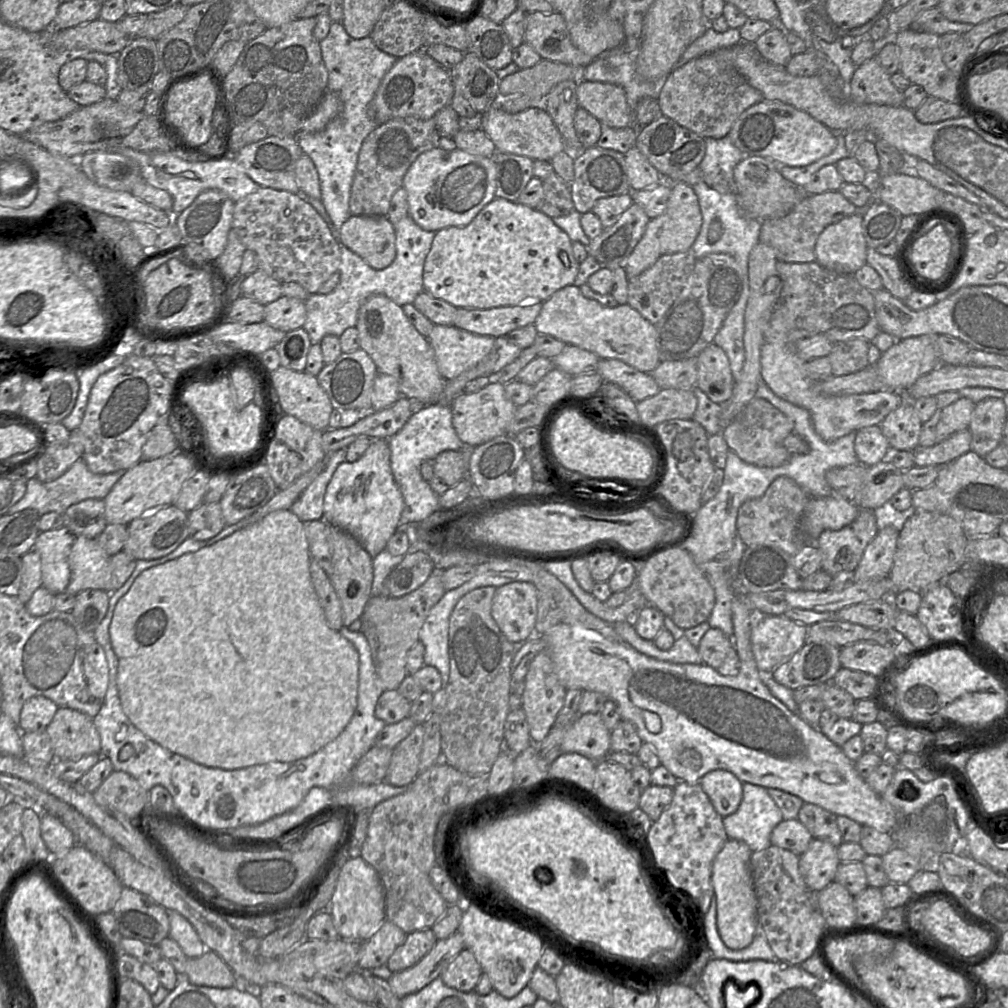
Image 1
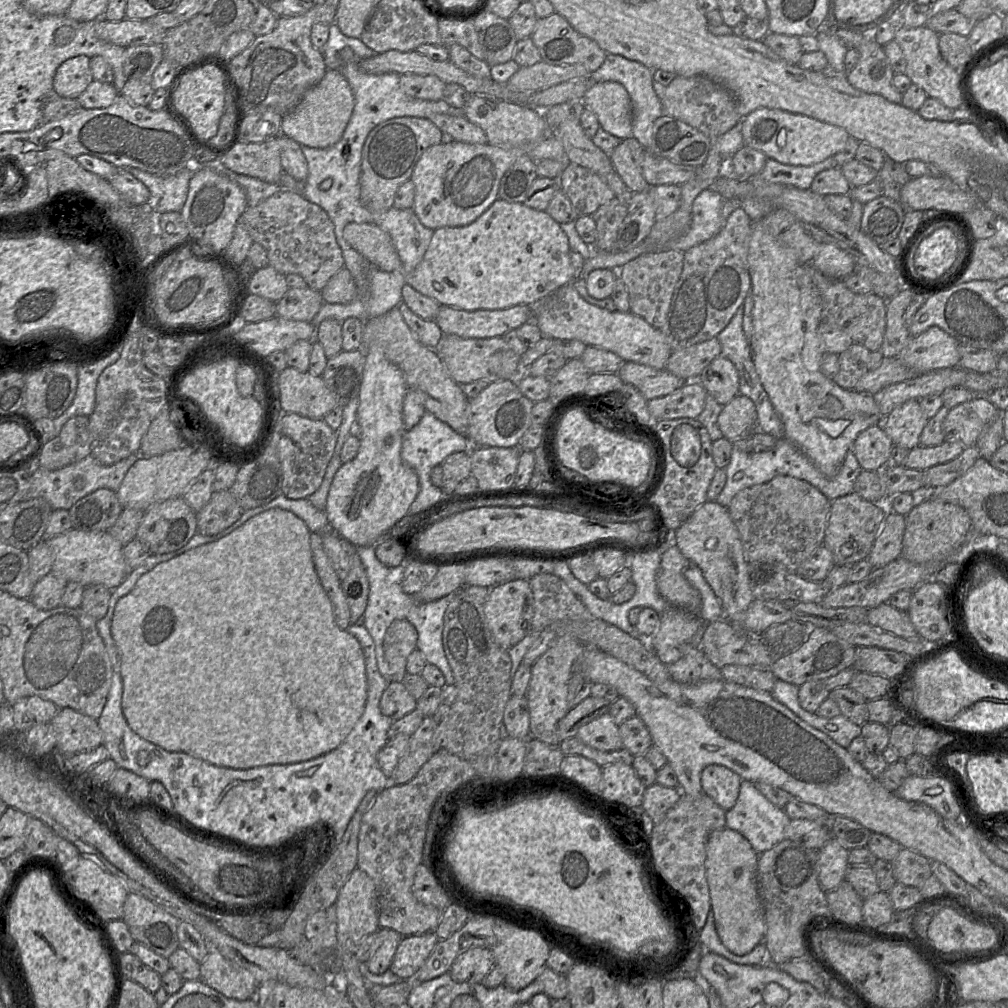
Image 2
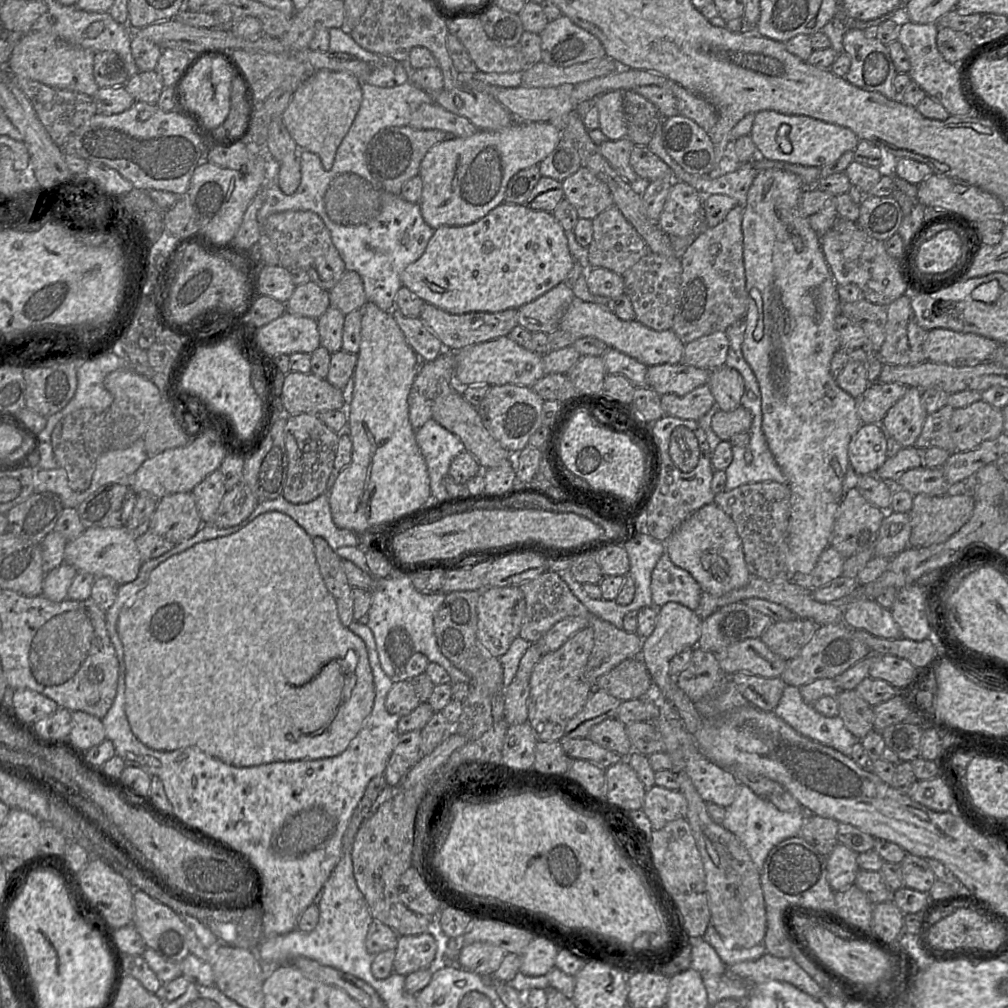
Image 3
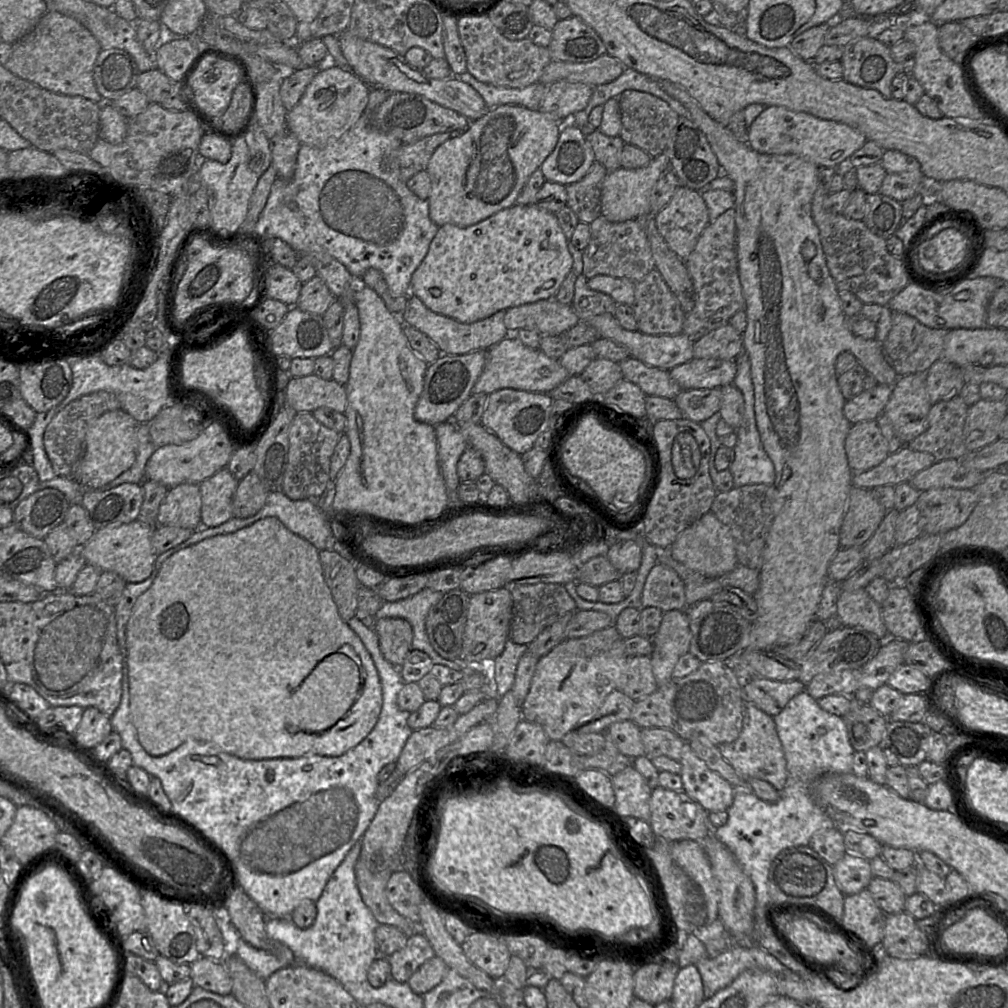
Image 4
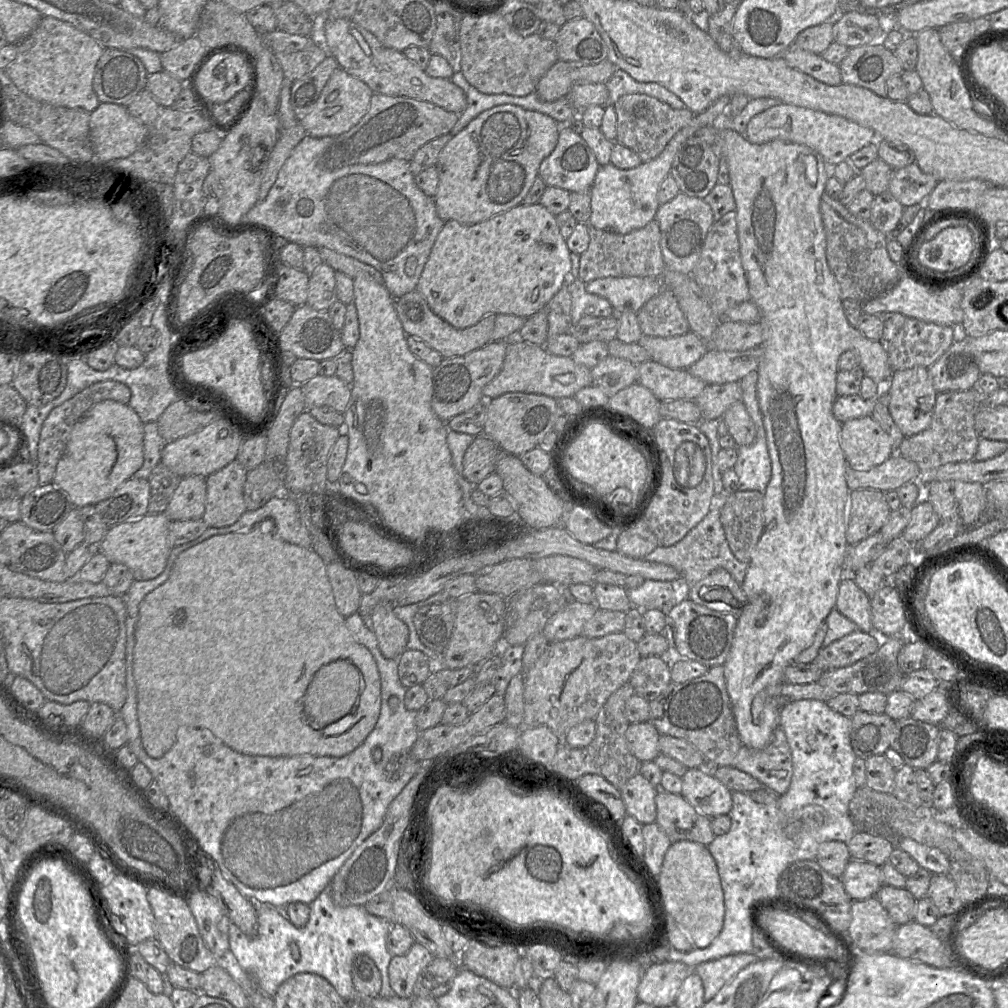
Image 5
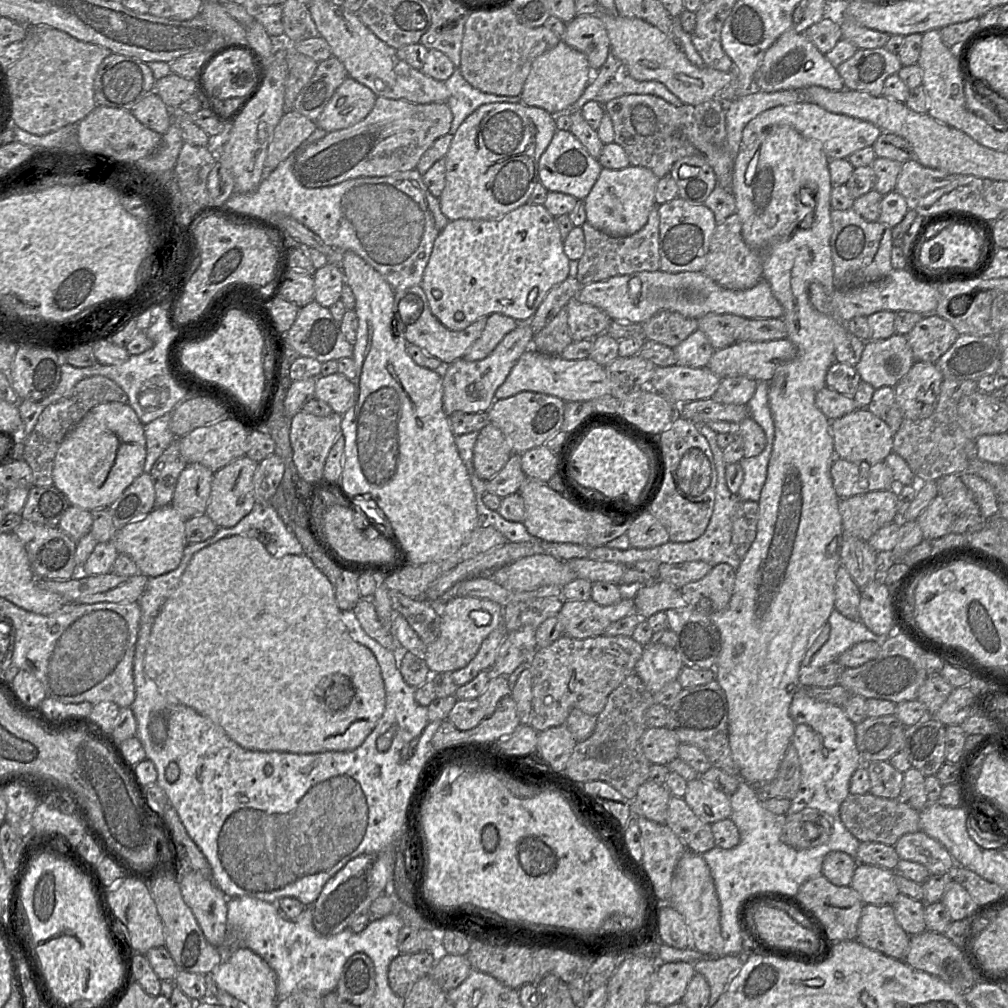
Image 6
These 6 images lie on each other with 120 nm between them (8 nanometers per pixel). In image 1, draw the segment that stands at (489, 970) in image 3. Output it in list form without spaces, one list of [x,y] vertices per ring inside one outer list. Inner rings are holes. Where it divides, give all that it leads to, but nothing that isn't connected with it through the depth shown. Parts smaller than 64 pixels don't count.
[[[465,948],[448,963],[440,977],[448,987],[470,992],[475,989],[482,973],[482,967],[474,954]]]

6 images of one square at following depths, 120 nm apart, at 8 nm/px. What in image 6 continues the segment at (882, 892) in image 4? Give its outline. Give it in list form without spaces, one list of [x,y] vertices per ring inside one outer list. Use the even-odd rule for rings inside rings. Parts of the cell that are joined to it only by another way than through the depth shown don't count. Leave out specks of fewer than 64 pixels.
[[[899,893],[891,906],[897,922],[909,936],[917,935],[927,930],[924,920],[924,902]]]

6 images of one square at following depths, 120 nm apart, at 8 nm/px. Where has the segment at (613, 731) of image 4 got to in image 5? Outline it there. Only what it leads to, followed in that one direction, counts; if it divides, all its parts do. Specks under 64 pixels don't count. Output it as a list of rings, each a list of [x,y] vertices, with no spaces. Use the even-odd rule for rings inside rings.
[[[649,721],[629,724],[625,736],[630,752],[641,762],[653,761],[660,755],[660,733]]]

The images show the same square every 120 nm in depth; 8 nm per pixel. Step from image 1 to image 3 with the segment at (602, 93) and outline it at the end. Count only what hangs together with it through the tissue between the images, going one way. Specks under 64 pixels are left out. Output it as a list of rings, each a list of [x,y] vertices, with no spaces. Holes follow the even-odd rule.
[[[610,90],[594,100],[599,113],[599,129],[609,140],[619,140],[627,135],[623,109],[623,91]]]

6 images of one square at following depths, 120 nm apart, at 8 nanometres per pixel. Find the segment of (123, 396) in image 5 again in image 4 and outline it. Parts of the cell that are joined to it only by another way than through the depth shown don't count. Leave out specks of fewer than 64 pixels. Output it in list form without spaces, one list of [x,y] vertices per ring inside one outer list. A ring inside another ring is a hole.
[[[99,390],[83,395],[59,411],[46,426],[43,434],[43,444],[56,476],[75,479],[77,463],[85,451],[85,437],[92,422],[107,411],[120,409],[117,397],[108,391]]]

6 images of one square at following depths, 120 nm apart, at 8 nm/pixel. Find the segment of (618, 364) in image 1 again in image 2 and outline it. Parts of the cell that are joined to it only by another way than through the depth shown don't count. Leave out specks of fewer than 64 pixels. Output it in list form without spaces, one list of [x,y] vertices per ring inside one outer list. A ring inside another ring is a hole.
[[[625,362],[617,374],[623,383],[635,386],[647,400],[666,396],[686,382],[666,369],[635,362]]]

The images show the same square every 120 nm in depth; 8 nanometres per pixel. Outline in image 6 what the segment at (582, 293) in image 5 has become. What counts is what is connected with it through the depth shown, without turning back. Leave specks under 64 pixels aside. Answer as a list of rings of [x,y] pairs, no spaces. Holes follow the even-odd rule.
[[[571,298],[566,306],[568,326],[573,341],[593,339],[604,333],[612,319],[601,309]]]

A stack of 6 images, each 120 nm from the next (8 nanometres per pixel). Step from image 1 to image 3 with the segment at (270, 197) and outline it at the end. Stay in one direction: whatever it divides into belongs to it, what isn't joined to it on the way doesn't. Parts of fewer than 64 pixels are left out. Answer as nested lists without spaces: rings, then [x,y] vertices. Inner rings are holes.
[[[284,211],[270,215],[263,224],[266,234],[275,246],[280,264],[287,270],[305,270],[310,280],[329,291],[346,271],[345,263],[332,243],[331,234],[323,220],[311,211]]]

